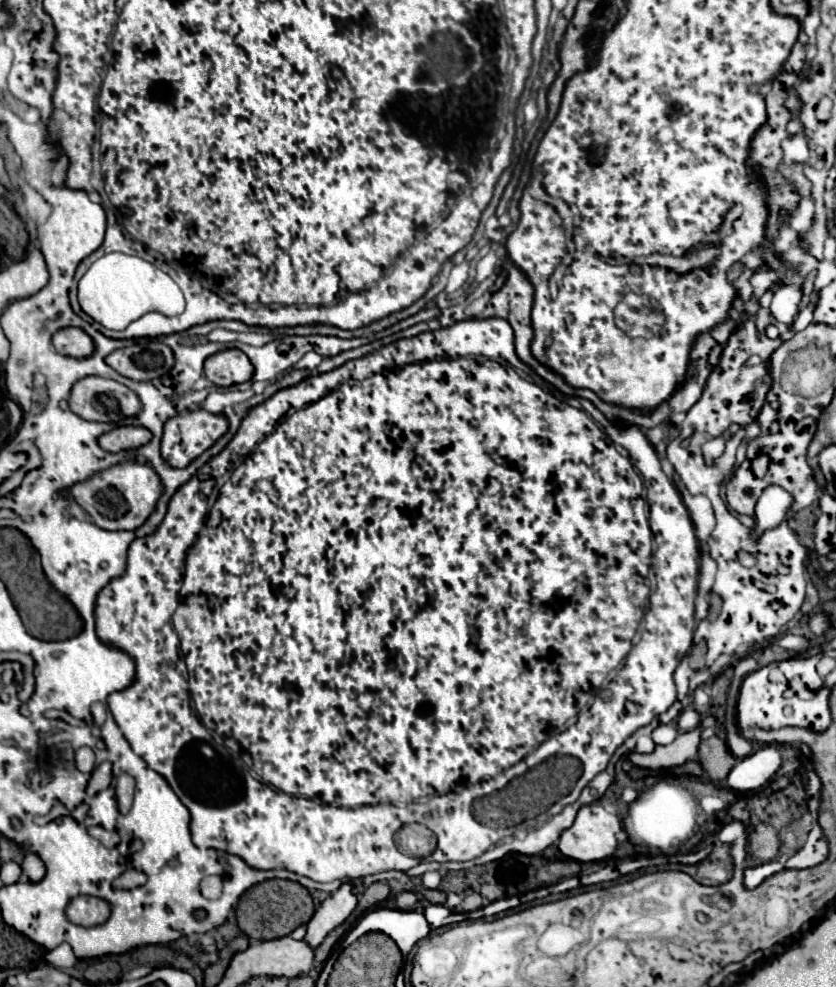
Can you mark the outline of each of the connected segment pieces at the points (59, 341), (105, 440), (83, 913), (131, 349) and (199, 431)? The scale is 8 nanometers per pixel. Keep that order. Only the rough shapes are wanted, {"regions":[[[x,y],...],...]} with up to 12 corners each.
{"regions":[[[73,326],[57,330],[51,342],[59,354],[85,358],[91,338]],[[119,426],[99,436],[107,452],[135,450],[151,440],[143,426]],[[75,896],[65,914],[73,924],[97,926],[111,908],[95,896]],[[157,340],[113,350],[105,362],[131,380],[173,368]],[[177,414],[163,426],[161,456],[185,468],[227,432],[221,414]]]}

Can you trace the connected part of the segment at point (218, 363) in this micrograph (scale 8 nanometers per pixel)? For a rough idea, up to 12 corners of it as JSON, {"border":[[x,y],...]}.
{"border":[[227,348],[205,360],[211,384],[251,380],[253,366],[241,350]]}

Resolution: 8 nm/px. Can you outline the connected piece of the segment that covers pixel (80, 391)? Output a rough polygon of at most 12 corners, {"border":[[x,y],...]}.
{"border":[[85,376],[69,408],[83,420],[119,424],[139,414],[133,390]]}

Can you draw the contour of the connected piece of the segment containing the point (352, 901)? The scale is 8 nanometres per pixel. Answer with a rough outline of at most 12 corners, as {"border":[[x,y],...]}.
{"border":[[343,884],[307,922],[305,942],[317,948],[357,906]]}

